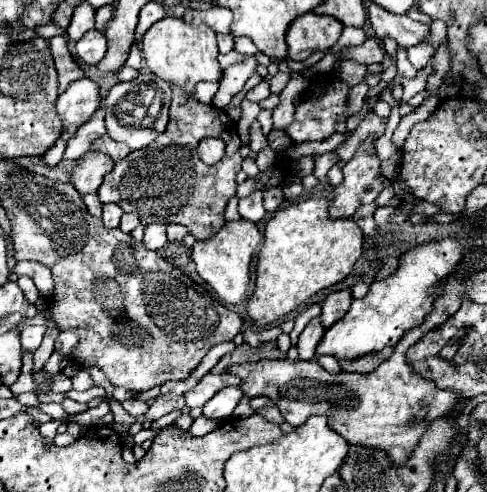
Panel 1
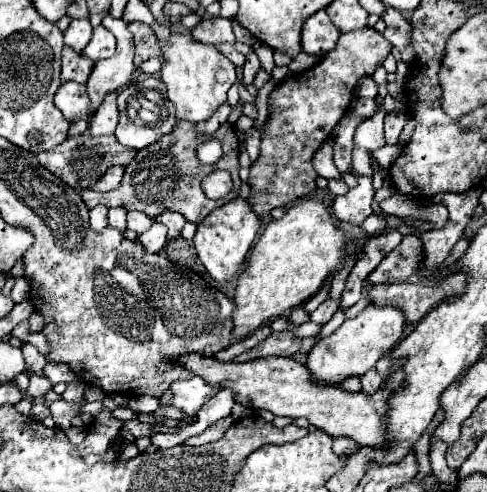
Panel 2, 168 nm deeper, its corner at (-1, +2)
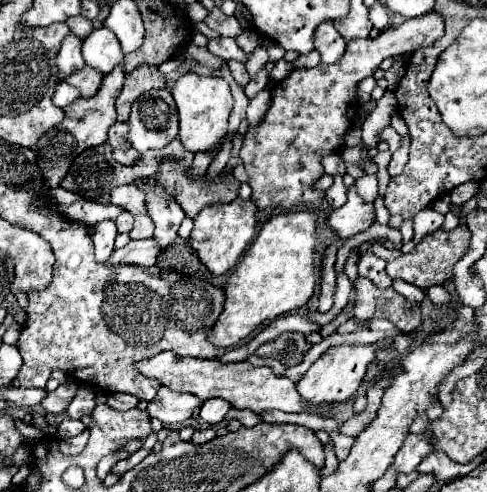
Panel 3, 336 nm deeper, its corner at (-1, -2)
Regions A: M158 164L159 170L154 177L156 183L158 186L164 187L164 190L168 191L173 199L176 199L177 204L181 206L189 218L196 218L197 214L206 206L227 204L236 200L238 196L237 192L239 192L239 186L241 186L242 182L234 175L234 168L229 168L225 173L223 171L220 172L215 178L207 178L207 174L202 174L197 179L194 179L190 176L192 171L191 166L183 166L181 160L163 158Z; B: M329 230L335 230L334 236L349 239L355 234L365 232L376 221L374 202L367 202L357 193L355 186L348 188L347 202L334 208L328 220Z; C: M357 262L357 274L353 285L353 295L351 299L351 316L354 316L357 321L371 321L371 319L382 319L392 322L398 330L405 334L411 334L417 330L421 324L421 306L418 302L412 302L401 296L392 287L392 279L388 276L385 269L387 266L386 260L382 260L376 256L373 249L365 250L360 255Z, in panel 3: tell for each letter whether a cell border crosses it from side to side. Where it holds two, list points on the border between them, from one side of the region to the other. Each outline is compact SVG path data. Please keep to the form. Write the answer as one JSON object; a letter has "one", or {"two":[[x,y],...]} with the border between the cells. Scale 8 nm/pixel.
{"A":"one","B":"one","C":{"two":[[358,275],[366,277],[374,285],[381,288],[391,287]]}}

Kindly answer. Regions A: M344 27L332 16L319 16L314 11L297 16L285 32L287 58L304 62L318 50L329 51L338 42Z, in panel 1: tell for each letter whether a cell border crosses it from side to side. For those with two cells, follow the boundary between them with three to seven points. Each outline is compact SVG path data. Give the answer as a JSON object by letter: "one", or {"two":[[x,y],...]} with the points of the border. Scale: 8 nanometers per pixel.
{"A":"one"}

